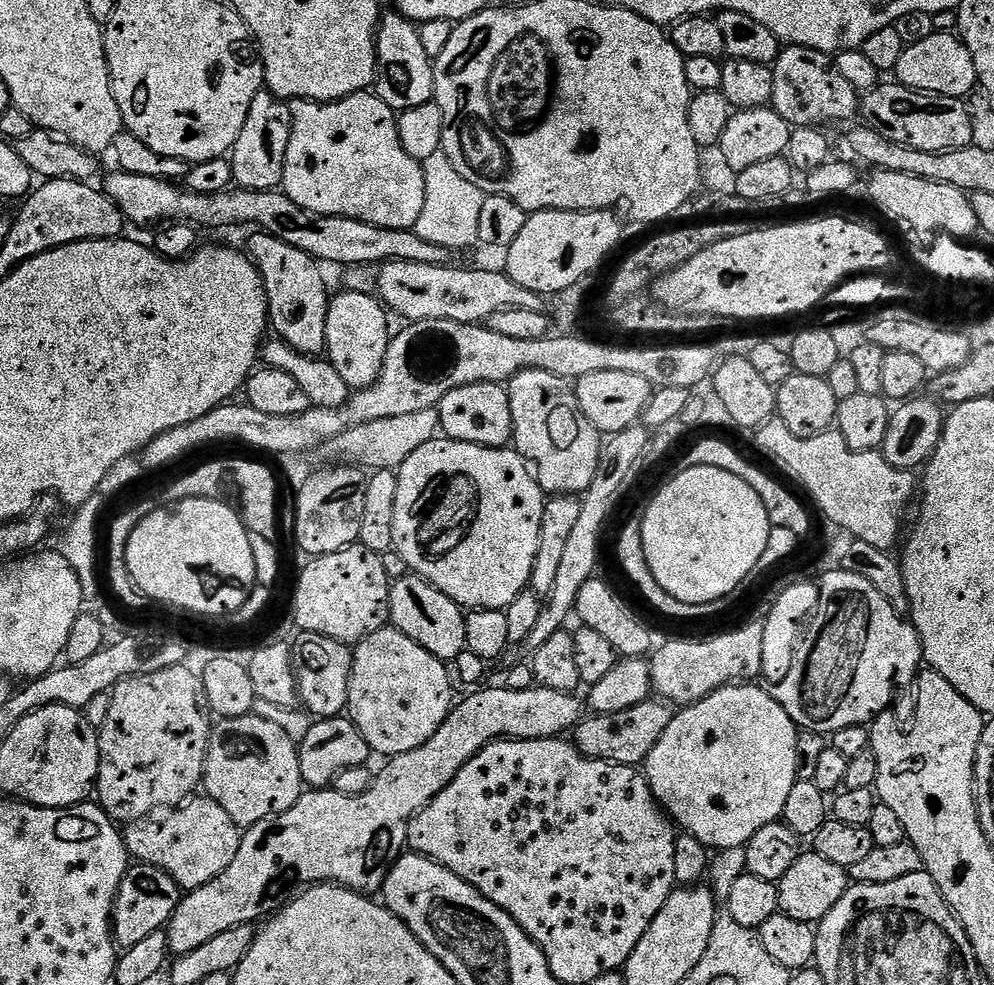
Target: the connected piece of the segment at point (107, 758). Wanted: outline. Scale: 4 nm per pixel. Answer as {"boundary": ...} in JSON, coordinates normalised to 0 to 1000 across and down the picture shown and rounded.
{"boundary":[[[189,676],[168,678],[155,684],[133,686],[117,695],[112,704],[111,725],[107,725],[107,733],[99,739],[101,785],[97,787],[96,803],[99,808],[101,804],[101,819],[114,834],[136,835],[152,829],[156,820],[169,822],[186,815],[196,805],[193,803],[202,799],[209,753],[213,750],[214,736],[209,735],[204,689],[198,683],[196,686]]]}

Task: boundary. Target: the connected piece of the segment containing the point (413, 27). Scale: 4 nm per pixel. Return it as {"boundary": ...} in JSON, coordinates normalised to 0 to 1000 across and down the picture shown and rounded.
{"boundary":[[[397,10],[387,11],[378,29],[378,84],[377,96],[388,104],[395,114],[401,116],[416,108],[436,105],[437,62],[425,47],[423,29],[415,21]]]}

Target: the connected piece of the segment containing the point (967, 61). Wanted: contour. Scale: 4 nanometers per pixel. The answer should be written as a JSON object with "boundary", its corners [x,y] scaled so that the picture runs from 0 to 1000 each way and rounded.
{"boundary":[[[943,30],[929,43],[912,46],[907,59],[903,59],[899,74],[900,84],[915,90],[916,93],[933,93],[935,97],[955,97],[961,102],[974,99],[978,92],[983,92],[980,59],[976,59],[976,51],[972,51],[965,36],[955,32]]]}

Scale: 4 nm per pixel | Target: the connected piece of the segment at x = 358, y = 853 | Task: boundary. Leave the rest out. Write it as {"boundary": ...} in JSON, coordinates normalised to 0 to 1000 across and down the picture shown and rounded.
{"boundary":[[[542,696],[533,701],[502,697],[484,697],[479,701],[484,703],[469,708],[464,715],[462,712],[451,724],[437,749],[433,749],[433,753],[421,761],[393,769],[387,775],[390,777],[382,785],[377,785],[374,799],[367,808],[349,808],[337,802],[310,802],[283,828],[273,828],[248,842],[241,850],[239,871],[235,871],[235,875],[231,875],[231,879],[227,879],[227,883],[223,883],[215,895],[207,895],[207,899],[192,903],[175,924],[167,939],[170,968],[174,972],[186,971],[191,969],[191,964],[199,964],[199,960],[211,956],[211,952],[216,952],[226,944],[235,944],[235,940],[257,939],[258,934],[265,935],[271,927],[281,926],[299,909],[300,904],[311,899],[335,896],[343,902],[352,902],[355,906],[381,907],[395,877],[407,864],[410,840],[415,828],[425,823],[438,808],[445,806],[453,794],[457,794],[461,782],[465,782],[473,770],[480,768],[490,755],[496,755],[498,751],[558,751],[566,748],[582,736],[590,723],[585,708],[582,711],[579,705]]]}

